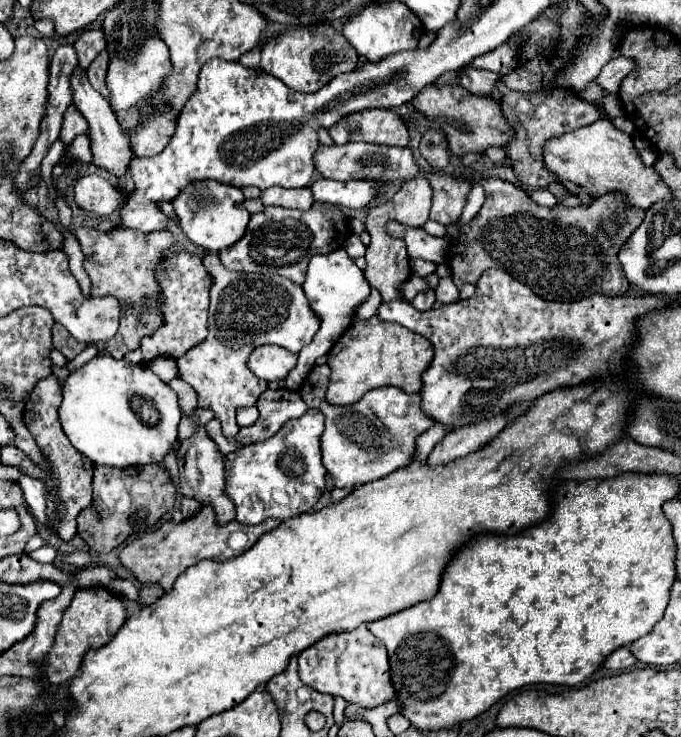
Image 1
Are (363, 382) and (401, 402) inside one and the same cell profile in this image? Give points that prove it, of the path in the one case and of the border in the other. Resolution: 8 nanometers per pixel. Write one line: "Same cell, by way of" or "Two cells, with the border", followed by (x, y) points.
Two cells, with the border (348, 405), (360, 402), (361, 398), (365, 397), (365, 394), (377, 388), (395, 387), (408, 393), (421, 393)

